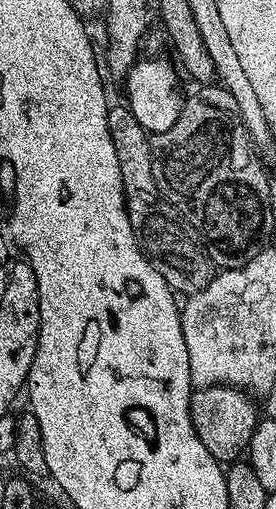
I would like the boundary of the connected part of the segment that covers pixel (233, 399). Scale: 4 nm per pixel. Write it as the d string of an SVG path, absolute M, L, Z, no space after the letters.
M206 386L193 389L190 400L190 420L194 424L194 432L198 432L198 440L206 444L206 452L214 456L221 464L231 464L247 451L250 436L254 436L254 428L258 421L256 406L245 391L234 386Z

